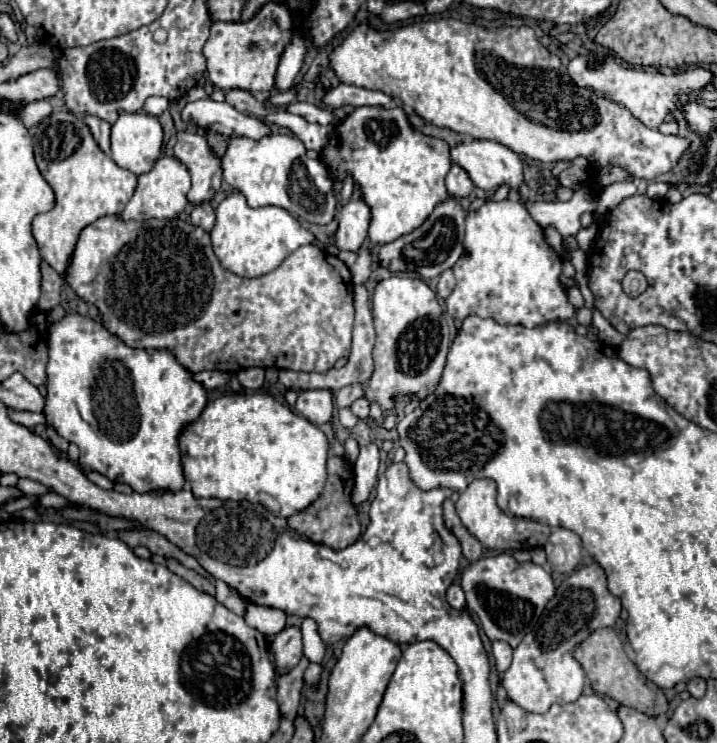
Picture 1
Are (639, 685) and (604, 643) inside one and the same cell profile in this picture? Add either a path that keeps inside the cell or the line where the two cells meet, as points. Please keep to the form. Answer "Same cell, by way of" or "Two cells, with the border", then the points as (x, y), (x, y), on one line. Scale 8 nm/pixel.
Same cell, by way of (622, 661)

